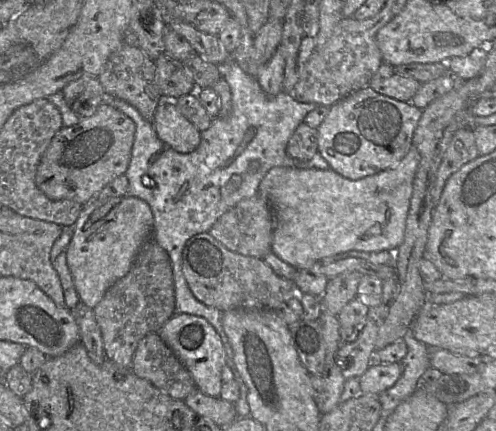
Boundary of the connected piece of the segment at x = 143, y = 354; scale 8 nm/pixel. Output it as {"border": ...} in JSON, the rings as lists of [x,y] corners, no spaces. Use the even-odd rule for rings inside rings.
{"border":[[[158,333],[140,340],[130,369],[175,399],[184,400],[197,388],[190,372]]]}

